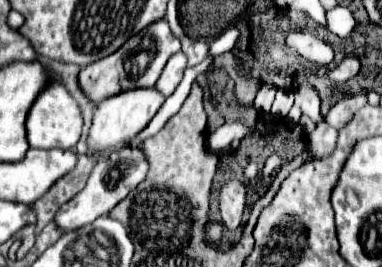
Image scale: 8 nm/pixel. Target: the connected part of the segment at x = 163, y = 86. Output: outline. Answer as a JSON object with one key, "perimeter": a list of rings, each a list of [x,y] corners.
{"perimeter":[[[182,52],[174,54],[174,56],[168,60],[166,68],[162,70],[162,74],[160,74],[158,82],[156,82],[156,90],[158,90],[162,96],[168,98],[168,96],[174,92],[174,88],[180,84],[184,68],[186,68],[186,56],[184,56]]]}

